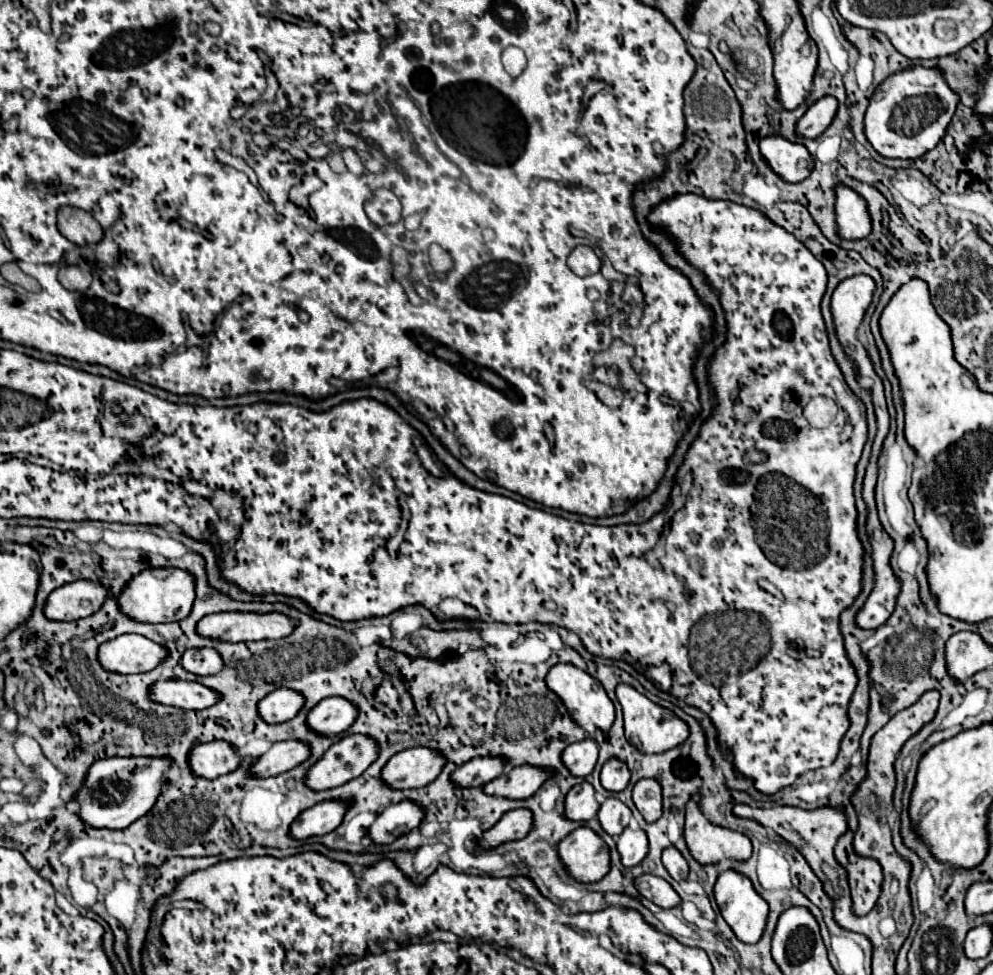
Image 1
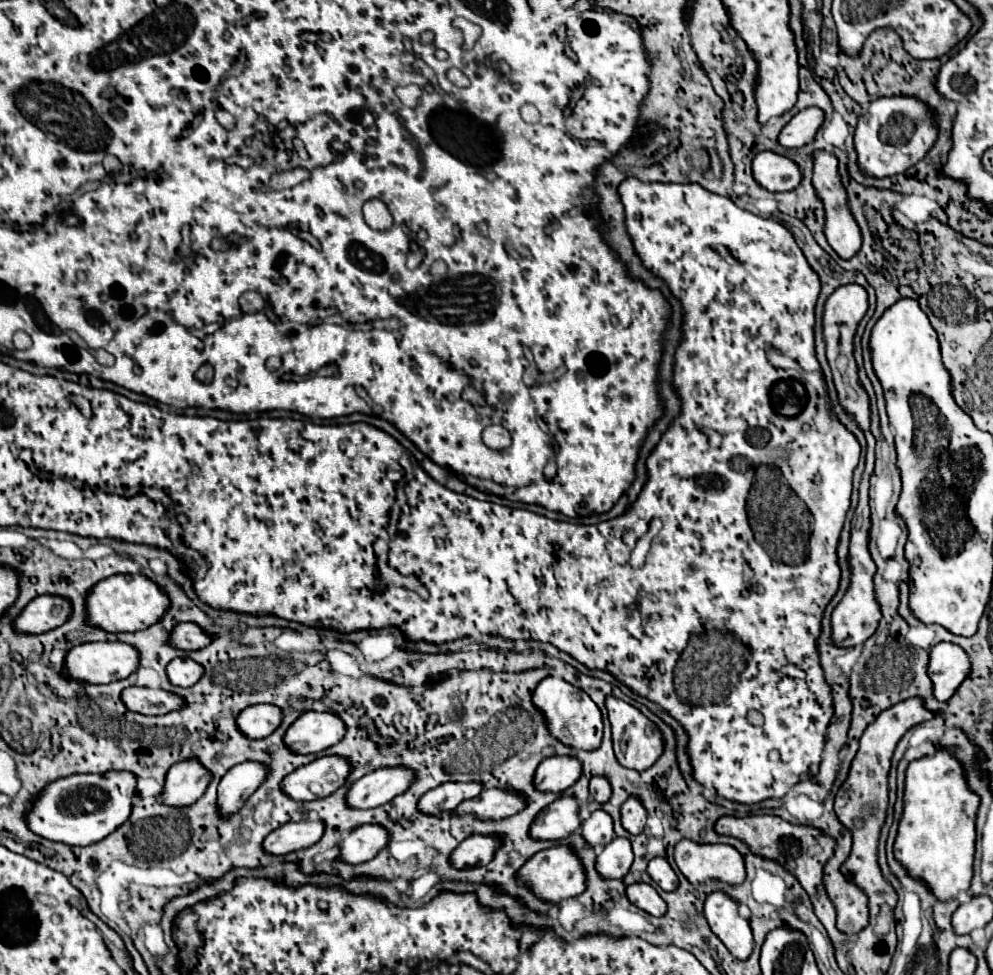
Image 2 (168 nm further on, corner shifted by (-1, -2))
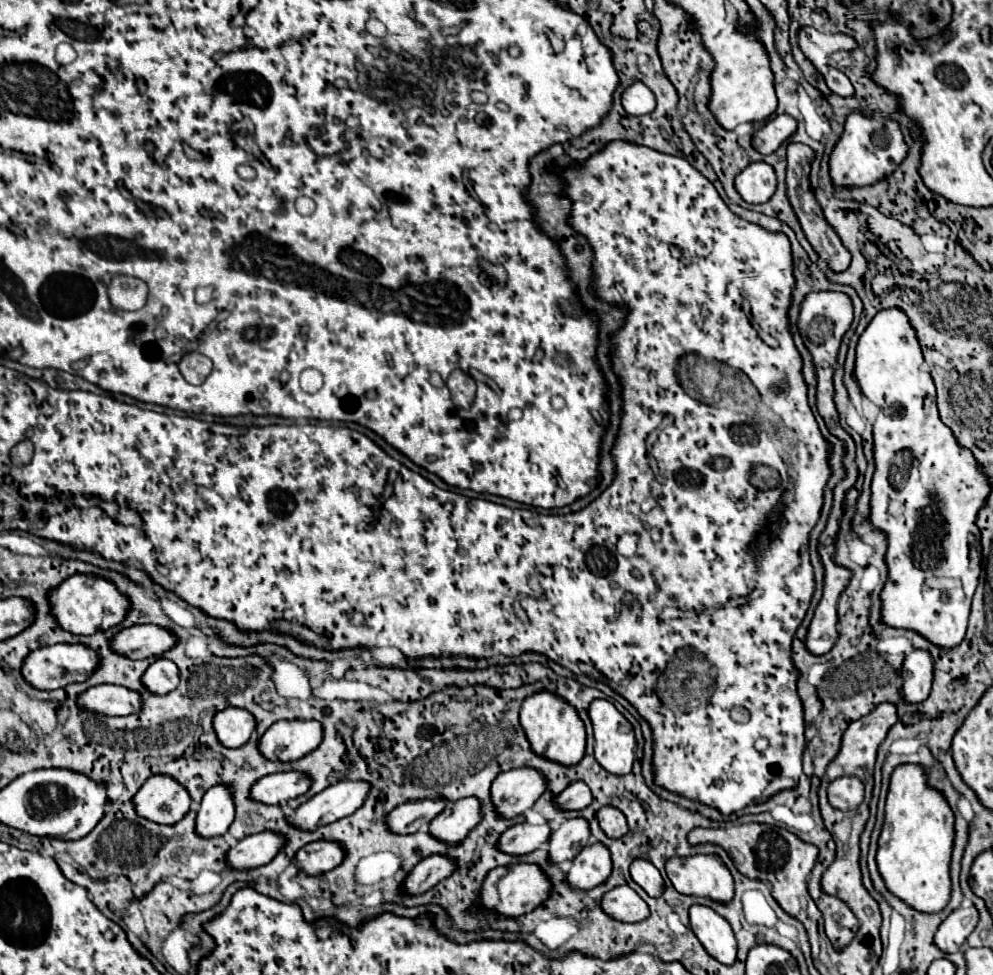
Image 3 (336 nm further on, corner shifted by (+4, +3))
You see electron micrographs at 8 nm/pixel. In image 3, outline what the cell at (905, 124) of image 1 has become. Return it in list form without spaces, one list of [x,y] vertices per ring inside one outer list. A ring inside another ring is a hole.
[[[853,112],[847,118],[845,130],[829,156],[831,182],[837,188],[853,188],[853,186],[861,188],[875,184],[885,176],[893,174],[905,156],[907,156],[907,144],[903,142],[903,134],[897,122],[875,116],[867,118],[861,112]]]

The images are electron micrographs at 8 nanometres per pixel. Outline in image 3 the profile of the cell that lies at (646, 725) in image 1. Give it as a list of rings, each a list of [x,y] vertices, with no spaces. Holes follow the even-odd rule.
[[[593,700],[587,712],[593,724],[595,760],[609,774],[629,774],[635,752],[635,736],[631,724],[607,700]]]

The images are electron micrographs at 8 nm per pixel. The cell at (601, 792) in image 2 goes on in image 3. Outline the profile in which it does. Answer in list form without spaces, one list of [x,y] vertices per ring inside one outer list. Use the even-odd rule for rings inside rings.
[[[573,782],[573,784],[569,784],[569,788],[565,788],[565,792],[557,794],[557,800],[553,800],[553,802],[561,810],[583,810],[591,804],[591,800],[593,800],[593,796],[591,796],[591,790],[587,788],[587,784]]]

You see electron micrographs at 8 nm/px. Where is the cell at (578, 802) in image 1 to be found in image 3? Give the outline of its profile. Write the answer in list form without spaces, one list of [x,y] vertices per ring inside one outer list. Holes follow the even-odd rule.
[[[523,822],[523,824],[515,824],[503,832],[501,840],[497,840],[497,848],[501,848],[501,852],[511,854],[511,856],[523,856],[523,854],[529,854],[529,852],[541,848],[547,840],[549,840],[547,824],[529,826],[527,822]]]

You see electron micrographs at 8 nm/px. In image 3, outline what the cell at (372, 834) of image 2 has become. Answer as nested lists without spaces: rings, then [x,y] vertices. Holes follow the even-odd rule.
[[[311,842],[303,846],[293,858],[293,866],[307,876],[321,876],[343,862],[343,848],[335,842]]]

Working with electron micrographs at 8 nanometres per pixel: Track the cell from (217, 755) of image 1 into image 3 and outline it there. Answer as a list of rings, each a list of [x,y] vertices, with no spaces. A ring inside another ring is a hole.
[[[151,776],[133,796],[137,816],[157,824],[177,824],[191,808],[187,790],[171,776]]]

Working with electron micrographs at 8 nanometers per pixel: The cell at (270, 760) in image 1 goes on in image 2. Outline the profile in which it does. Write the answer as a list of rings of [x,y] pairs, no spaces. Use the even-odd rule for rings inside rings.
[[[244,761],[242,765],[234,765],[218,785],[220,813],[236,813],[244,801],[262,785],[266,773],[270,773],[270,769],[266,769],[266,765],[258,765],[258,761]]]

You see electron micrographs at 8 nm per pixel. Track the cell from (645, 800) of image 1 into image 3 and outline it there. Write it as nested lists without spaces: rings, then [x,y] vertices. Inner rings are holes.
[[[605,806],[597,812],[599,818],[599,826],[601,830],[609,836],[609,838],[621,838],[627,834],[627,820],[623,816],[623,812],[619,812],[613,806]]]

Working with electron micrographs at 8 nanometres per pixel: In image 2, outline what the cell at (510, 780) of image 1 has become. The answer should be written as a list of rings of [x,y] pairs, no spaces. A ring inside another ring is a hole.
[[[484,789],[478,797],[462,801],[456,813],[474,813],[480,819],[504,819],[526,809],[526,795],[514,789]]]

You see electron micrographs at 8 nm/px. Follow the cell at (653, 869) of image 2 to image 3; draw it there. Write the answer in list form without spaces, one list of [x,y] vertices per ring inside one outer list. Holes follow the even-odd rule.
[[[637,858],[637,860],[633,860],[629,872],[631,872],[633,882],[639,884],[649,896],[657,898],[657,896],[663,894],[663,878],[651,862],[647,862],[643,858]]]

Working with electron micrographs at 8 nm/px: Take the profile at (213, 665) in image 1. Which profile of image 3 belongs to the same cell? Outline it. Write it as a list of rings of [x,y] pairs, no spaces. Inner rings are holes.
[[[159,658],[157,662],[153,662],[145,674],[141,676],[141,684],[153,692],[153,694],[169,694],[171,690],[177,688],[179,684],[179,672],[177,672],[177,666],[171,662],[171,660],[165,660],[165,658]]]

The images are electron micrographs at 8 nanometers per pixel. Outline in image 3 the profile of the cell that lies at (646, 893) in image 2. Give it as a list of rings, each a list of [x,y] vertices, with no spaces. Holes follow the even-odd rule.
[[[627,884],[609,890],[601,898],[601,910],[607,916],[613,916],[613,920],[621,922],[641,922],[649,916],[647,904]]]

